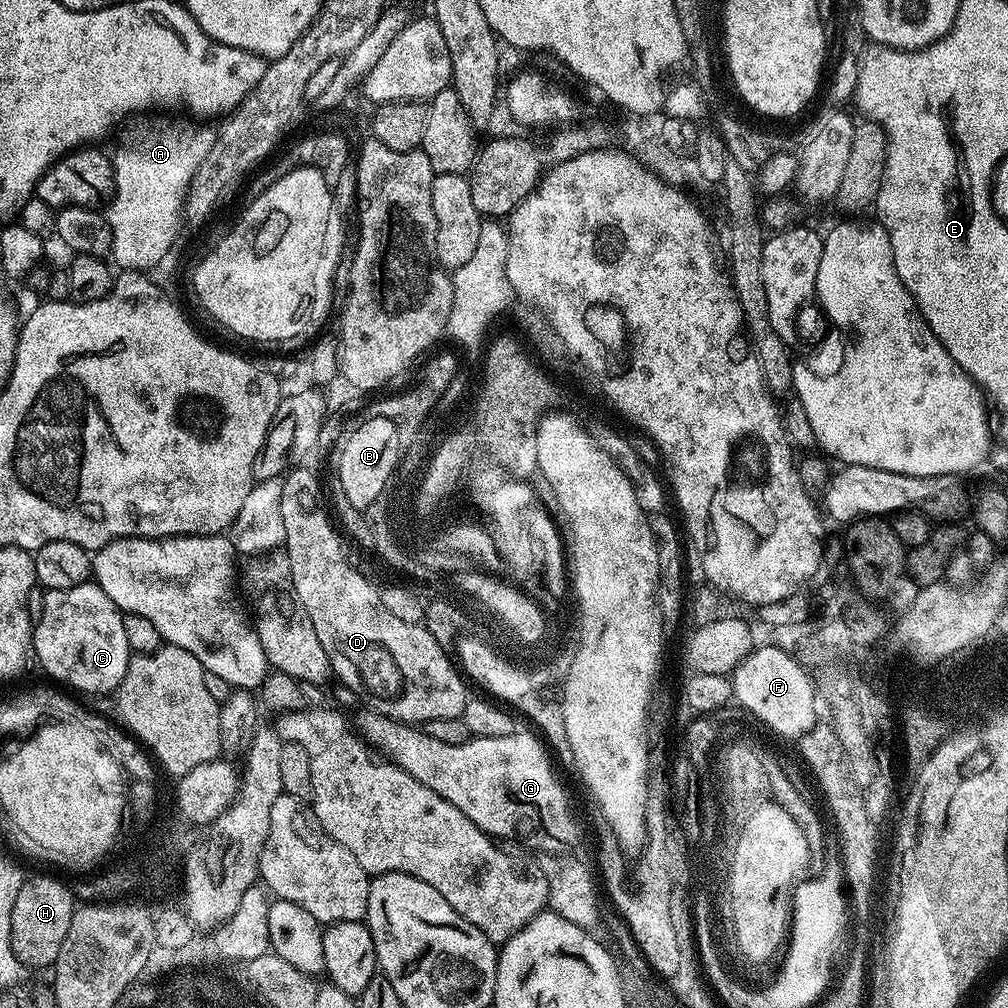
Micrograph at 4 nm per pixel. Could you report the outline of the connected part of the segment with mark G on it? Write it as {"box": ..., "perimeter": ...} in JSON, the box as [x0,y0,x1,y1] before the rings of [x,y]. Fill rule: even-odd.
{"box":[363,715,580,852],"perimeter":[[[371,715],[364,720],[363,739],[390,757],[419,784],[446,798],[446,802],[466,814],[466,818],[470,818],[470,822],[474,822],[474,826],[478,826],[486,835],[501,841],[517,840],[536,852],[568,852],[579,842],[580,828],[568,809],[568,796],[552,773],[552,764],[544,753],[545,745],[539,739],[536,741],[530,733],[517,730],[506,738],[478,736],[458,746],[450,746],[450,742],[438,742],[438,738],[430,738],[417,727],[397,723],[387,716]]]}

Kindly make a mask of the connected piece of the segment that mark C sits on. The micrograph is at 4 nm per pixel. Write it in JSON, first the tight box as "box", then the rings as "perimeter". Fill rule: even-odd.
{"box":[30,582,130,694],"perimeter":[[[95,582],[70,590],[47,590],[44,600],[42,618],[34,624],[30,645],[34,660],[36,656],[54,679],[77,688],[81,694],[115,693],[130,659],[126,630],[122,627],[124,613]]]}

